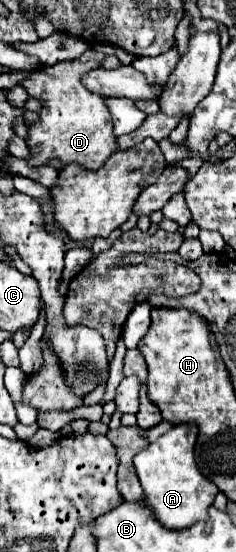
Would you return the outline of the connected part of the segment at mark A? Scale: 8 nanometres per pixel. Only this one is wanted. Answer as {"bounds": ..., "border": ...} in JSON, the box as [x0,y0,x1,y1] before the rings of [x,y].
{"bounds":[135,425,219,531],"border":[[[175,425],[171,431],[163,433],[155,443],[135,455],[135,469],[145,491],[143,503],[153,511],[155,519],[173,531],[195,525],[207,517],[207,509],[213,505],[219,489],[207,483],[197,469],[193,449],[197,431],[195,425]]]}

